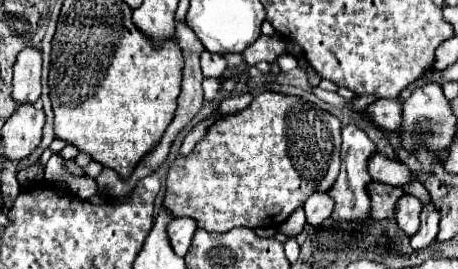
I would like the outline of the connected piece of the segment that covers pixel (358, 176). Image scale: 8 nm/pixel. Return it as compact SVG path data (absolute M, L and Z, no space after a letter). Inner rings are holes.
M354 123L350 125L344 125L342 127L342 147L340 147L340 175L338 179L334 181L332 189L330 189L330 195L334 197L336 205L334 205L334 211L332 211L332 219L342 223L342 221L358 221L358 223L364 223L368 219L368 209L370 209L370 201L368 201L368 195L366 195L366 185L372 181L368 171L366 171L366 163L368 163L368 157L376 153L376 145L368 139L368 135L358 129Z

